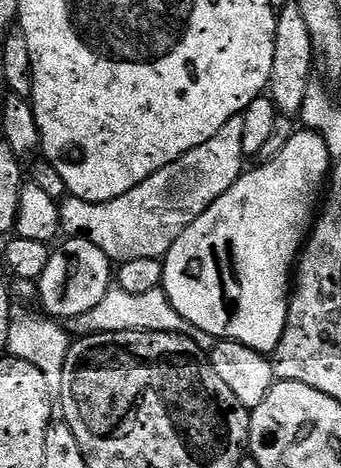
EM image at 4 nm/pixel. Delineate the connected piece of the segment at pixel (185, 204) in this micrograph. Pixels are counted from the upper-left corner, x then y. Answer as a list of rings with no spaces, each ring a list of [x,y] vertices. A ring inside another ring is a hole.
[[[235,116],[230,118],[230,122],[226,122],[226,126],[222,126],[222,130],[218,130],[218,134],[214,134],[214,138],[210,138],[210,142],[202,142],[202,146],[195,147],[188,154],[184,154],[182,158],[178,158],[170,166],[166,166],[162,170],[158,170],[150,178],[146,178],[145,182],[134,186],[134,190],[130,190],[126,194],[122,194],[118,198],[114,198],[105,204],[83,200],[77,196],[69,195],[68,201],[63,201],[60,204],[60,227],[69,237],[83,238],[94,242],[94,246],[98,246],[98,250],[102,250],[102,254],[106,254],[108,259],[115,262],[117,265],[125,264],[126,262],[134,262],[138,258],[154,258],[160,260],[167,256],[170,246],[174,246],[174,242],[178,242],[178,238],[185,230],[189,228],[200,217],[208,207],[211,206],[218,198],[222,198],[222,194],[226,194],[226,190],[230,190],[230,186],[234,186],[234,182],[242,175],[246,168],[246,157],[242,150],[242,118]]]

